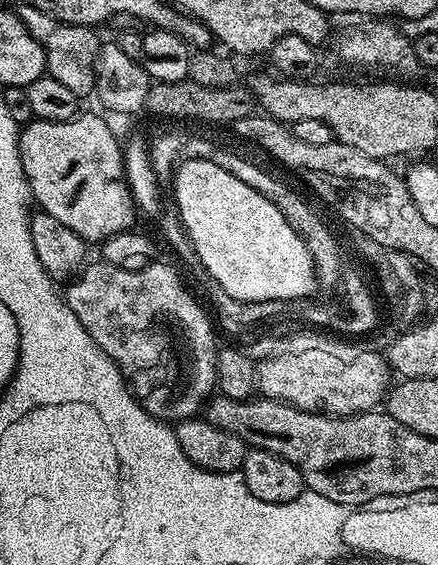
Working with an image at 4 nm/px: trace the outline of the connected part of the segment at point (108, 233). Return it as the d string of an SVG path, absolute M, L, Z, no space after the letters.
M80 113L69 121L32 118L19 132L19 152L38 210L57 217L88 244L98 244L136 226L134 197L124 179L123 148L101 116Z

